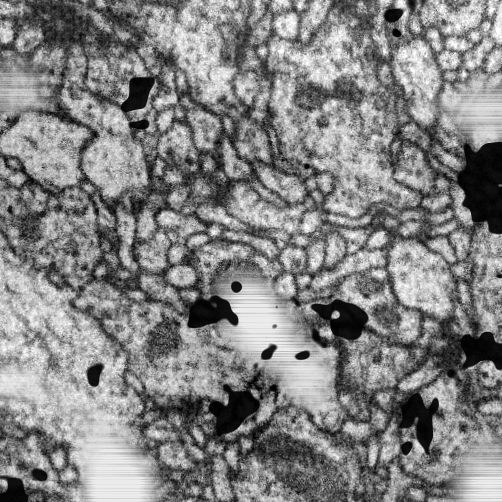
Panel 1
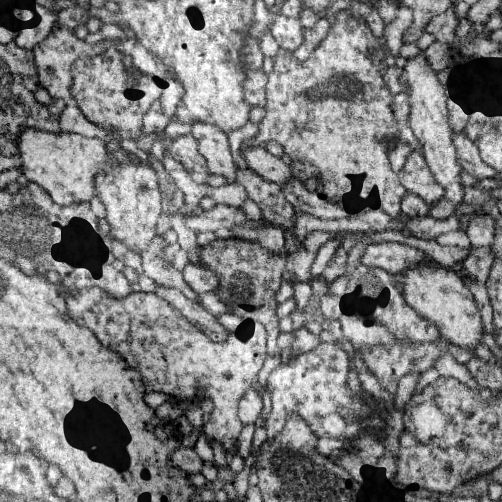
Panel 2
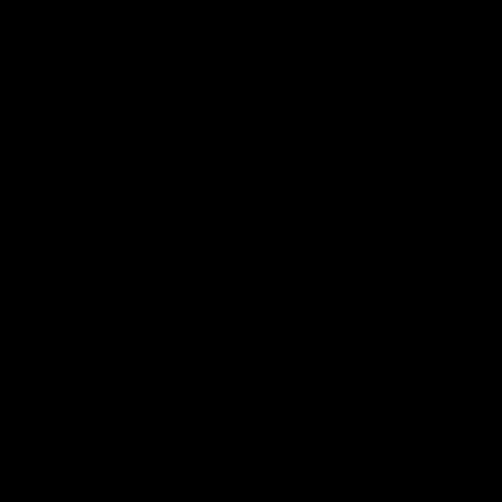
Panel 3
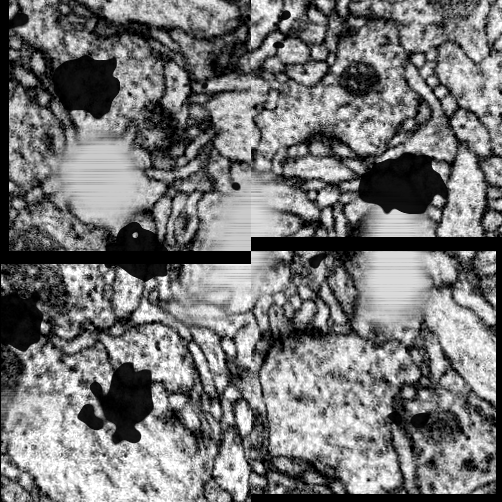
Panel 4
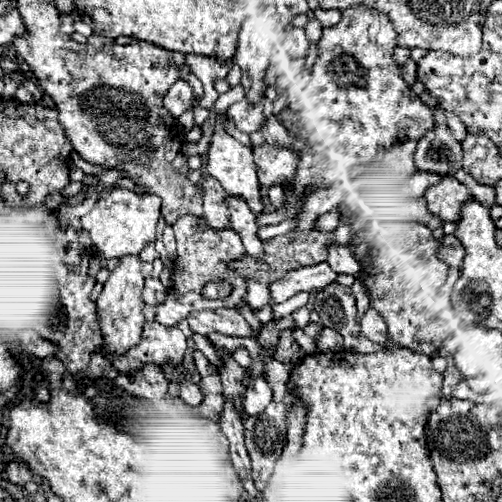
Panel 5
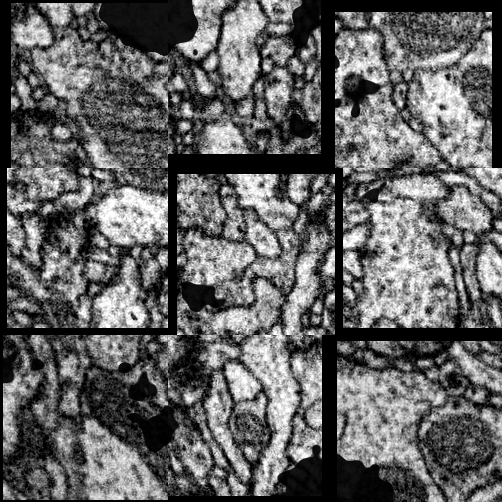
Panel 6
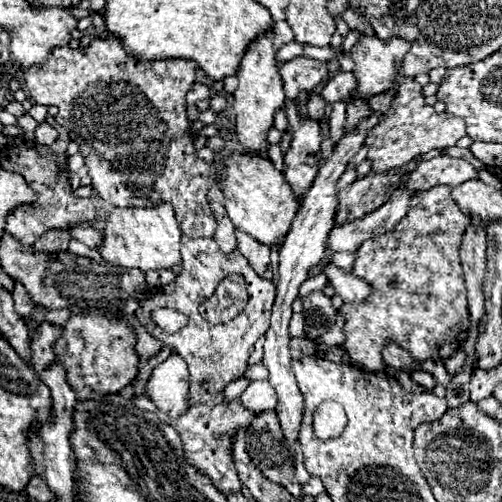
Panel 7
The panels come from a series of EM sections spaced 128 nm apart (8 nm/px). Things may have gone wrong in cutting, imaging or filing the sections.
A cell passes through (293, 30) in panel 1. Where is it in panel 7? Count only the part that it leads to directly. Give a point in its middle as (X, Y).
(303, 74)

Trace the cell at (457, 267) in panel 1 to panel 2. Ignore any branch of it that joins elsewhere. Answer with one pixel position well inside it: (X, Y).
(478, 265)

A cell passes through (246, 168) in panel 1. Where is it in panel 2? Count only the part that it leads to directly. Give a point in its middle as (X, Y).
(270, 199)

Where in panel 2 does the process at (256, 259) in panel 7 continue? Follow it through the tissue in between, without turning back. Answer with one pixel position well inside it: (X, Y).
(214, 145)

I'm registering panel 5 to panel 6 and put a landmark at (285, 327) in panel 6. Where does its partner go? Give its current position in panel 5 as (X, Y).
(281, 329)

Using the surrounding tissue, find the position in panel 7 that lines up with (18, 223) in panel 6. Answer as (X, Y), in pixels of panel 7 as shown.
(12, 234)

